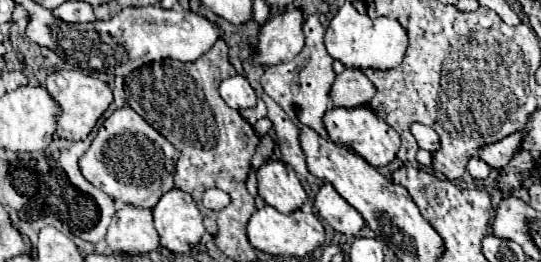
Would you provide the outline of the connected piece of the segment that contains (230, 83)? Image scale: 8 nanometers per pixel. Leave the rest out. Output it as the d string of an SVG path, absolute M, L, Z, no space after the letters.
M243 75L223 79L219 85L219 95L231 109L237 109L237 111L255 107L255 103L257 103L257 95Z

